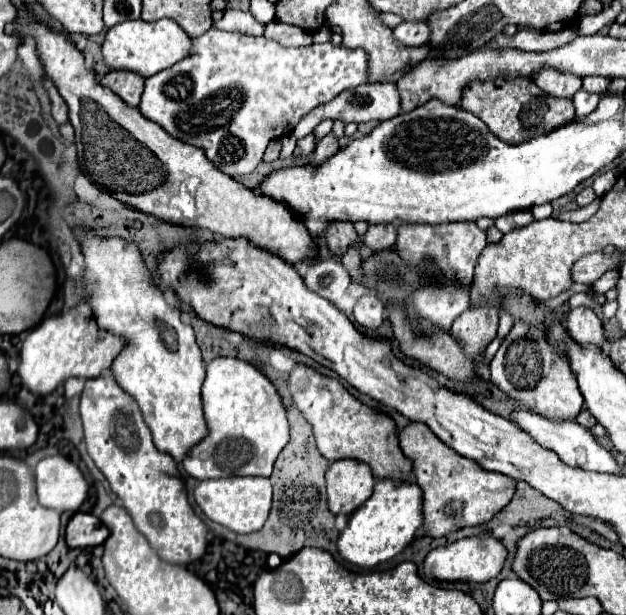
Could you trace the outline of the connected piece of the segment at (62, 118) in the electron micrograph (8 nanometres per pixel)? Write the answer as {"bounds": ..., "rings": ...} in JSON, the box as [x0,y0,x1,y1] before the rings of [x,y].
{"bounds":[48,86,68,124],"rings":[[[54,86],[48,90],[48,96],[52,100],[52,116],[54,116],[54,120],[58,124],[66,124],[68,122],[68,106],[66,106],[66,102],[62,100],[62,96],[58,94],[58,90]]]}

